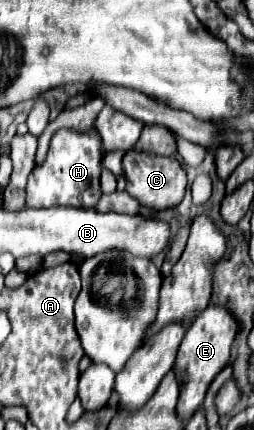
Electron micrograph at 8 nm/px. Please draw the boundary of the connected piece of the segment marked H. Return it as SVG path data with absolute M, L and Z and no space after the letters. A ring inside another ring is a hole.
M59 128L51 136L49 152L41 164L33 168L25 188L25 204L29 208L49 208L53 204L69 204L77 208L93 208L101 198L101 138L95 130L77 132Z

